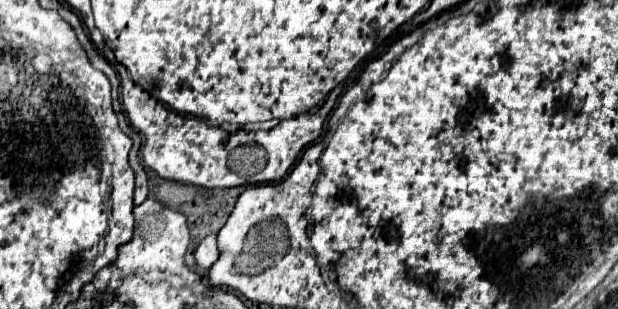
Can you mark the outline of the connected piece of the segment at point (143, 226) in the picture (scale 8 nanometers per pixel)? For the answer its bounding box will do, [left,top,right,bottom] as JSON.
[116,200,190,276]

